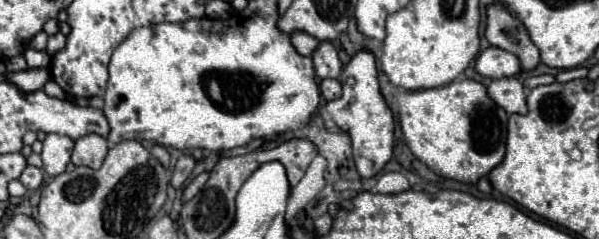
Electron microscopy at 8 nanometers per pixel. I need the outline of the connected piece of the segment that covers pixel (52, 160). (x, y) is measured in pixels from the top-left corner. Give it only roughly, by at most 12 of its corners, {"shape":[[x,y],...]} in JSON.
{"shape":[[46,135],[40,155],[48,175],[64,173],[74,141]]}

